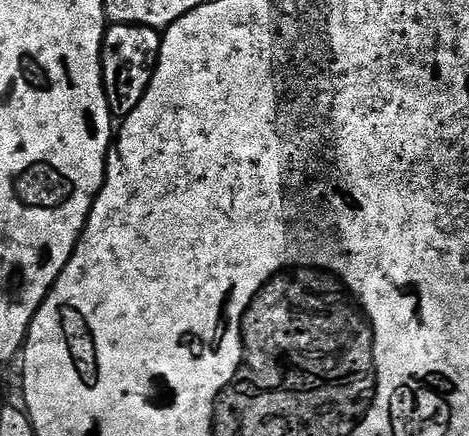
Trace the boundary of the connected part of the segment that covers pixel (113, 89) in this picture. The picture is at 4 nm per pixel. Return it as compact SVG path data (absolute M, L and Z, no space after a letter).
M109 24L106 27L101 47L101 73L109 109L114 117L123 118L131 114L131 110L139 106L143 94L147 94L147 86L159 58L161 37L158 29L138 24Z

